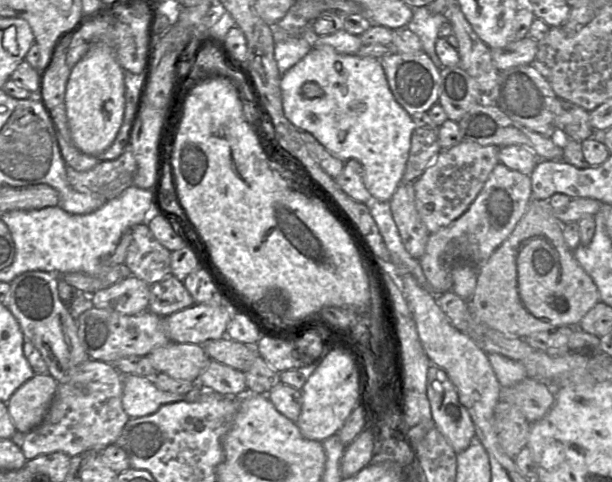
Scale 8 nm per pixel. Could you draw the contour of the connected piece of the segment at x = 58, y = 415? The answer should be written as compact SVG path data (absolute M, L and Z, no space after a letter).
M88 358L80 363L66 383L58 383L50 408L40 425L21 437L27 460L64 452L73 457L85 451L102 451L116 442L130 417L122 406L123 374L113 364Z

